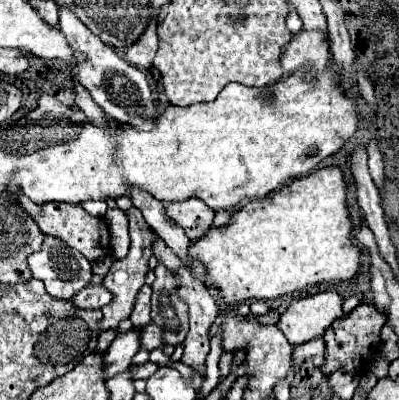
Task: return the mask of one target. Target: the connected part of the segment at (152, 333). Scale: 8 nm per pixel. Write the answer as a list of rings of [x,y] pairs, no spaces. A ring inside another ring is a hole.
[[[149,323],[141,329],[141,349],[155,349],[155,347],[161,347],[161,327],[157,327],[155,323]]]

